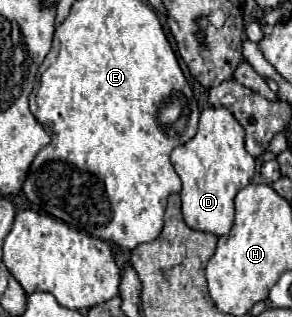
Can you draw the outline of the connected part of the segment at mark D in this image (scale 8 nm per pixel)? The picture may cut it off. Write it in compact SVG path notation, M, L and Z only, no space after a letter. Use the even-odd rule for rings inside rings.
M223 106L205 108L199 116L199 130L197 130L195 138L183 146L177 146L171 152L171 164L183 182L183 188L179 194L181 194L181 202L183 202L185 224L193 230L211 232L215 236L227 234L231 230L233 218L235 218L233 198L241 188L245 188L253 180L253 174L255 174L255 158L245 150L245 130L241 128L241 124L237 124L235 116Z

